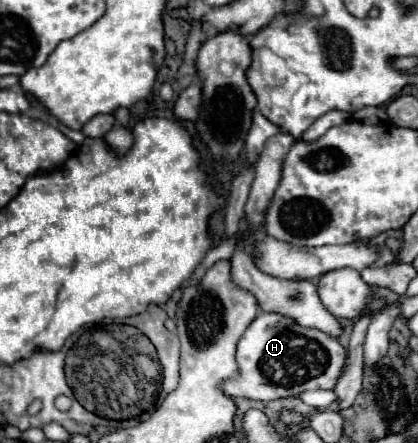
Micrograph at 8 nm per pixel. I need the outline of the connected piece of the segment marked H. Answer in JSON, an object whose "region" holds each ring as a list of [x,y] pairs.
{"region":[[[259,314],[239,340],[239,374],[231,382],[225,382],[225,390],[235,398],[247,396],[255,400],[279,400],[319,388],[333,390],[345,360],[347,350],[335,338],[327,338],[319,330],[301,328],[291,318],[279,314]]]}

